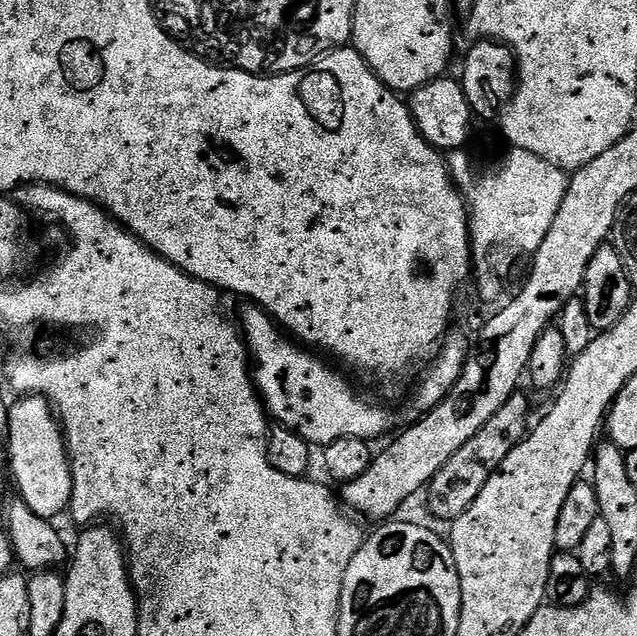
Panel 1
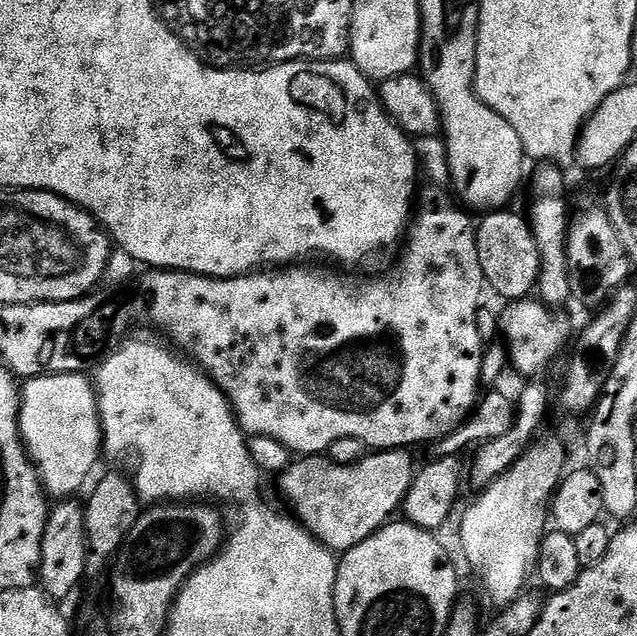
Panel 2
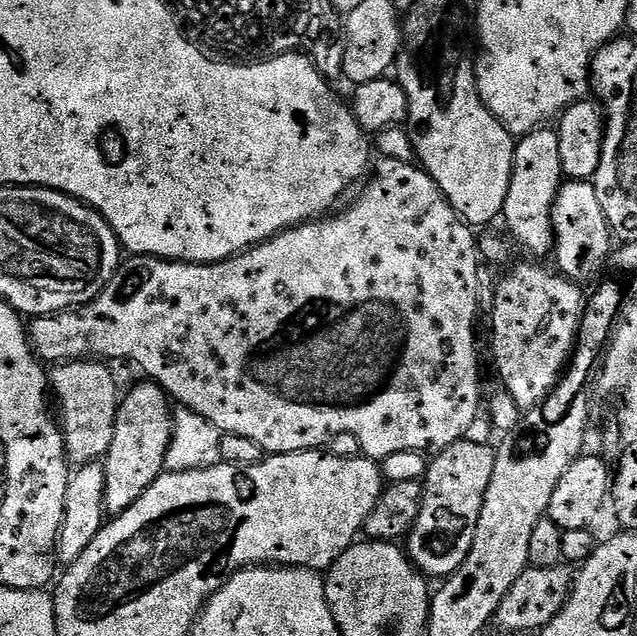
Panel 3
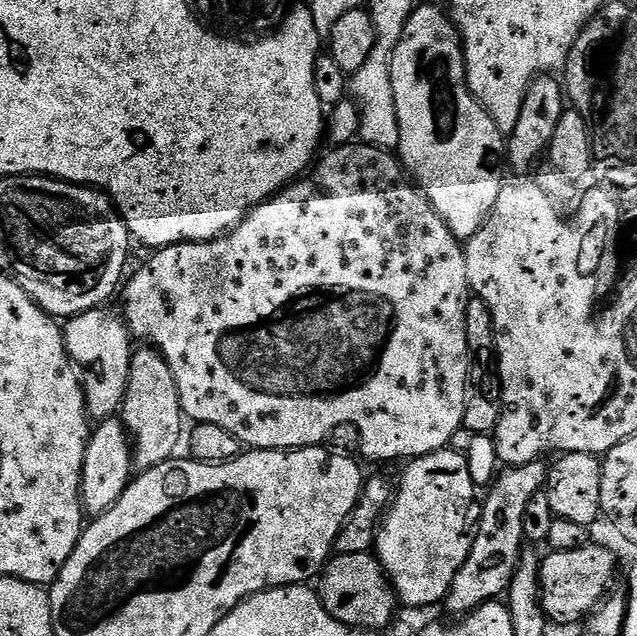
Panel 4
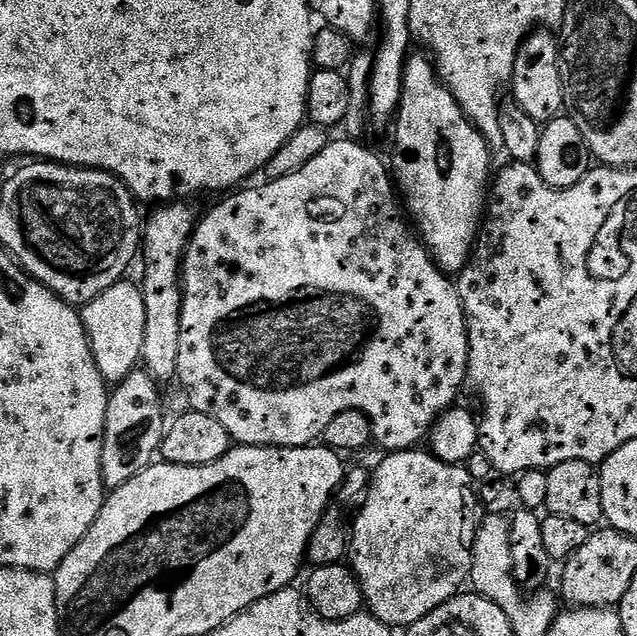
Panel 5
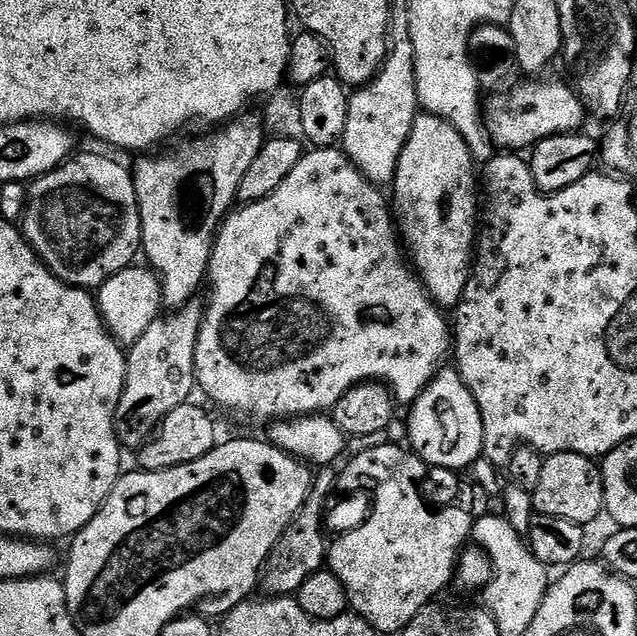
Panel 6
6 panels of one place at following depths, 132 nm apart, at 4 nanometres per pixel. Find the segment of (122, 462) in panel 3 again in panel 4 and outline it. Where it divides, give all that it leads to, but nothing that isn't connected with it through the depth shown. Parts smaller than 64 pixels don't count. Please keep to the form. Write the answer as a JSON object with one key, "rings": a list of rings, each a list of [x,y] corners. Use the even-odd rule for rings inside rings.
{"rings":[[[152,346],[144,348],[132,357],[132,370],[122,409],[123,427],[134,441],[134,464],[143,470],[164,464],[173,459],[176,443],[180,440],[180,427],[186,424],[184,410],[180,406],[180,390],[170,366]]]}

